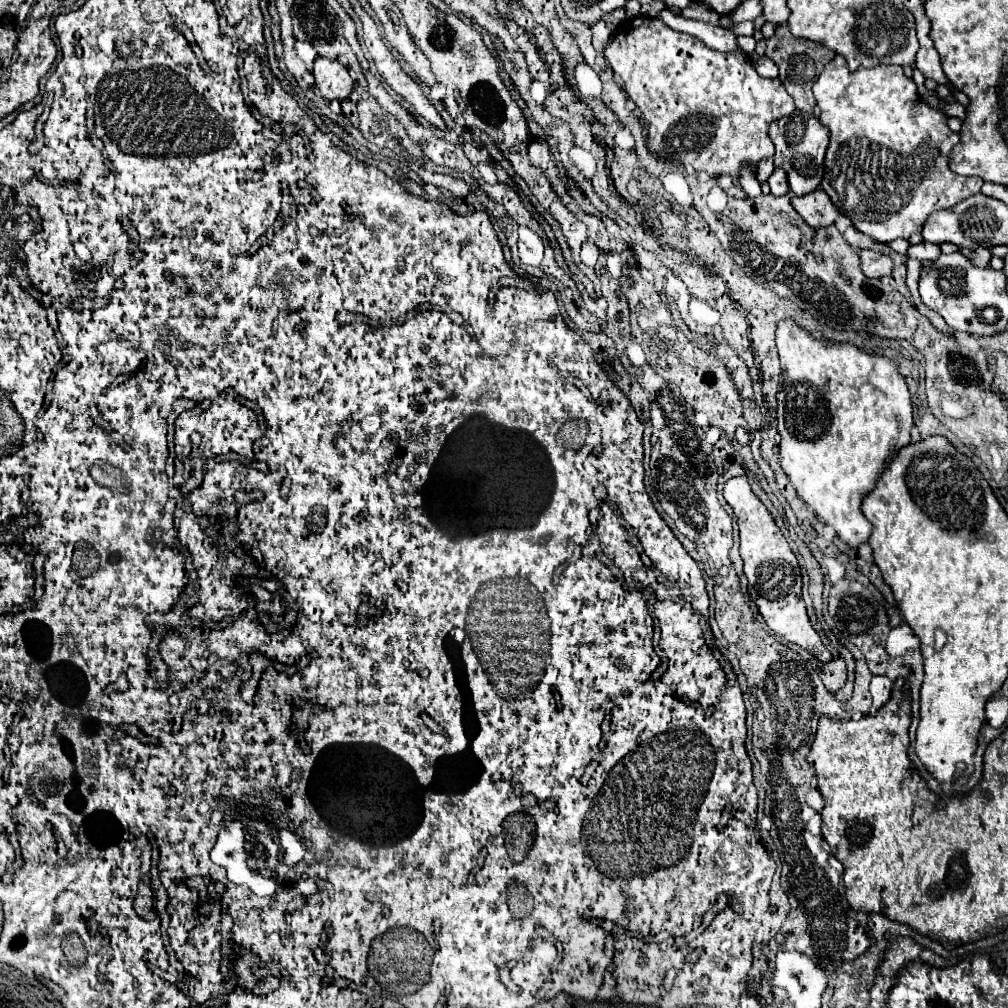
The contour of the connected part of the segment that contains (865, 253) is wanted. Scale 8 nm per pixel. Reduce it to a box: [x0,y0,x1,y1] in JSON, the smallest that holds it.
[860,250,892,278]

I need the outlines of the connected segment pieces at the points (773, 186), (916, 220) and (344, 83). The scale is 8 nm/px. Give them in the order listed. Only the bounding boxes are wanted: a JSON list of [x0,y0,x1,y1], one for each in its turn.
[[768,168,790,196],[814,56,984,242],[314,58,354,100]]

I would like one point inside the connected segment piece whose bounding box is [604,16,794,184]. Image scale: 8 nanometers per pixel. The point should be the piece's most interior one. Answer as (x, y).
(711, 110)

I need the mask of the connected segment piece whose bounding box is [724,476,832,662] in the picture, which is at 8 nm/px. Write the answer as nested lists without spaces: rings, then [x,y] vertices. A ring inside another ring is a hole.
[[[746,476],[732,478],[724,486],[724,498],[732,506],[738,528],[740,528],[740,556],[744,560],[744,574],[748,578],[748,594],[758,606],[760,614],[764,616],[766,624],[784,640],[794,642],[808,650],[812,656],[816,656],[822,662],[832,660],[832,654],[824,648],[820,634],[812,628],[808,614],[806,614],[806,604],[802,600],[802,576],[800,576],[800,566],[790,550],[788,542],[782,536],[782,530],[776,526],[772,514],[768,508],[762,504],[762,500],[752,492]],[[790,564],[796,566],[796,572],[784,572],[782,566]]]

